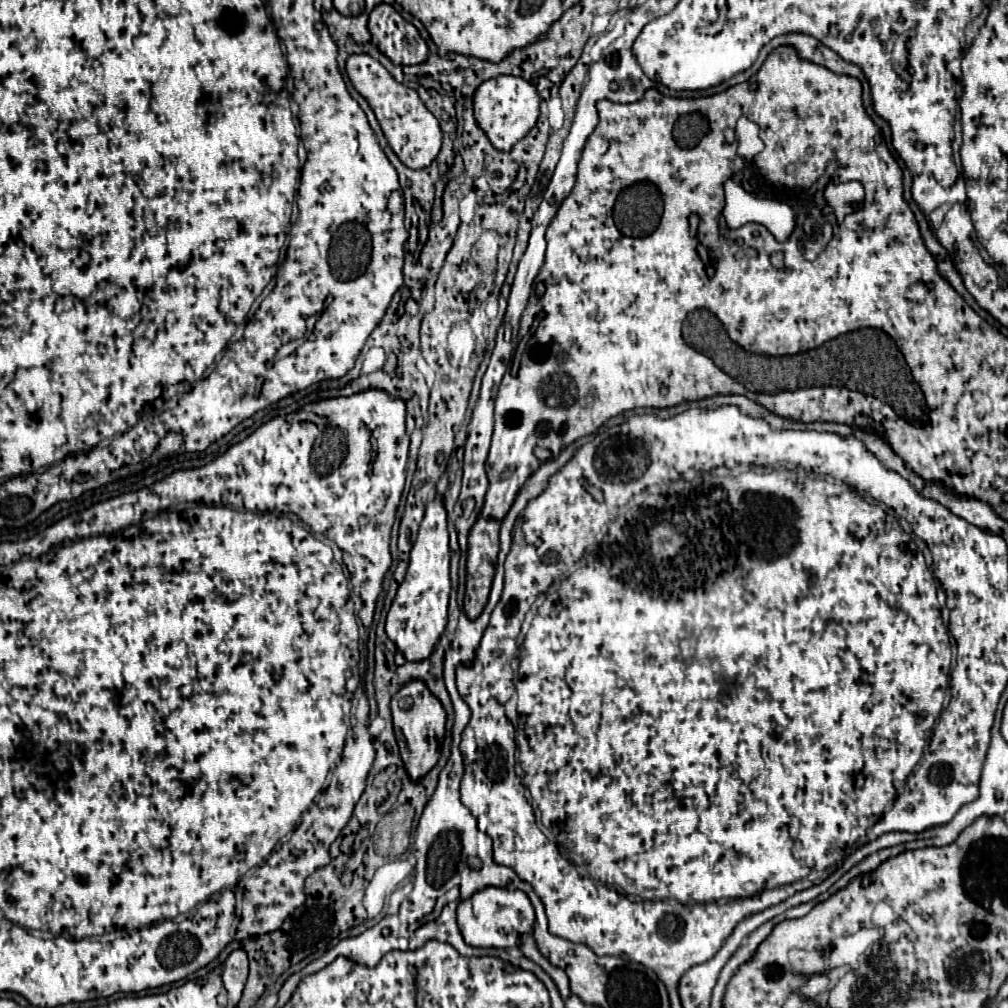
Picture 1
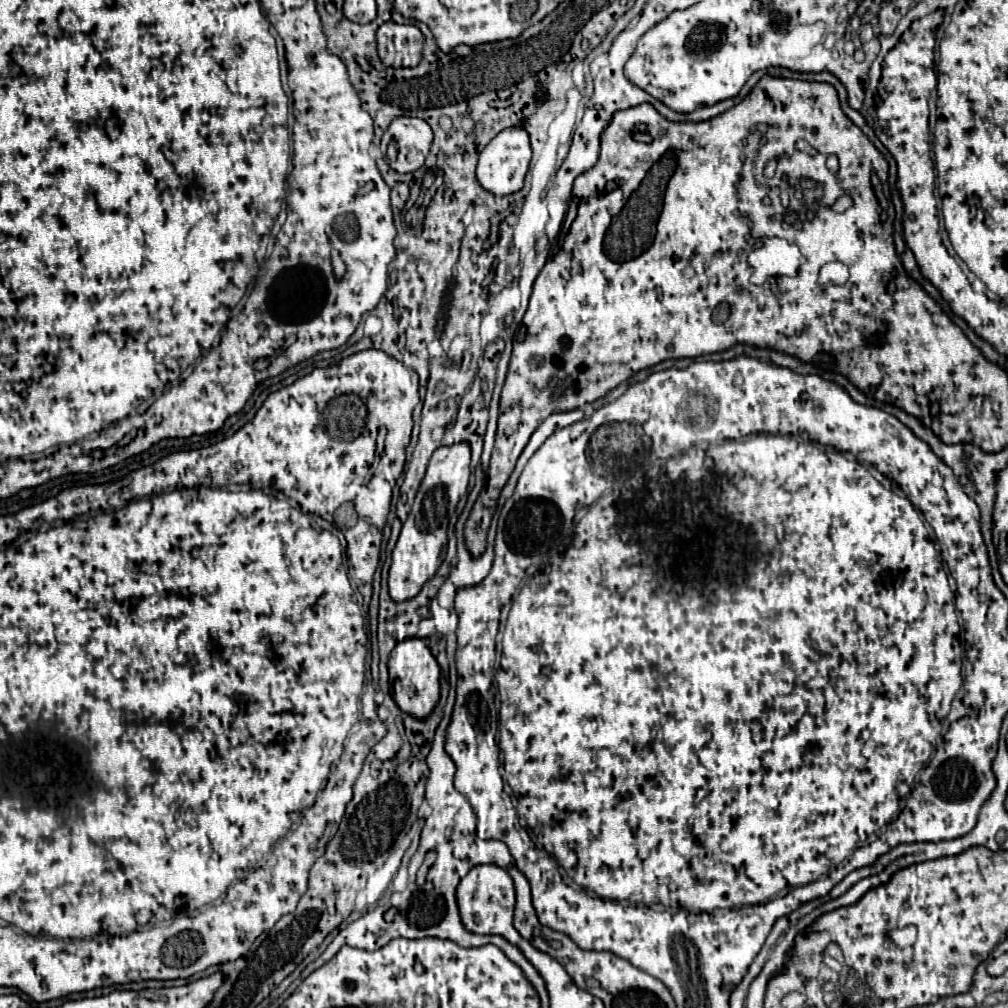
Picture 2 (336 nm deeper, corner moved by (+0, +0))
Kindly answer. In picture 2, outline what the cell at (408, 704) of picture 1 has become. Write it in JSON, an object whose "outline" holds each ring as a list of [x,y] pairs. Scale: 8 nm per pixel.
{"outline":[[[411,638],[399,642],[389,658],[389,678],[391,678],[391,696],[401,712],[417,720],[425,720],[433,714],[439,704],[439,664],[429,652],[427,644],[421,638]]]}

